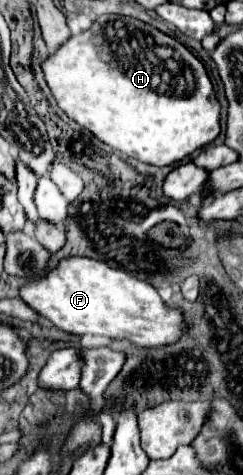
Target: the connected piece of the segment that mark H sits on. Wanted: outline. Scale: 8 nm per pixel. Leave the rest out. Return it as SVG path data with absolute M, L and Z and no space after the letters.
M100 16L90 30L72 36L42 64L58 106L104 144L152 166L180 162L220 134L220 102L202 62L178 40L128 16Z

